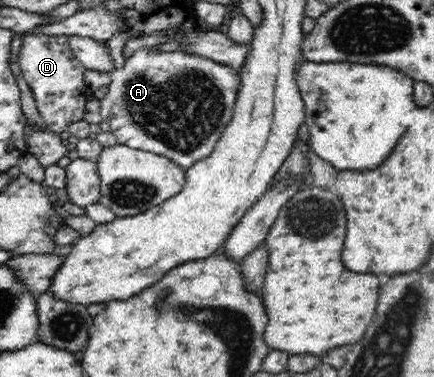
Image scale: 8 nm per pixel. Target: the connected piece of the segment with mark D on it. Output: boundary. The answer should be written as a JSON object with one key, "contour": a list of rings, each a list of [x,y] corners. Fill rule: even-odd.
{"contour":[[[25,34],[18,63],[49,131],[60,135],[71,123],[84,119],[85,106],[92,99],[93,91],[85,85],[86,67],[67,44],[66,35]]]}

